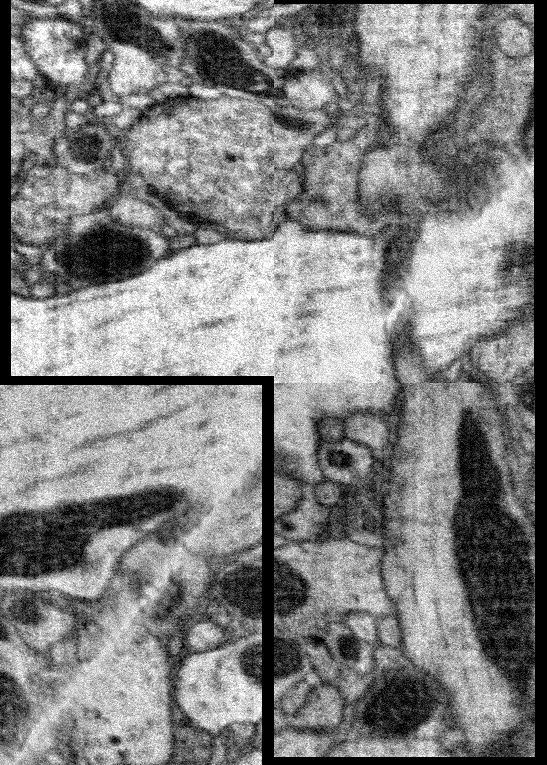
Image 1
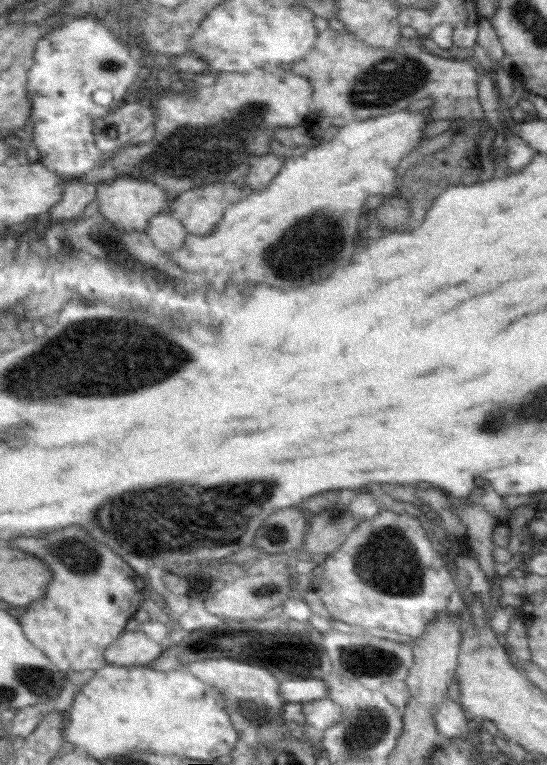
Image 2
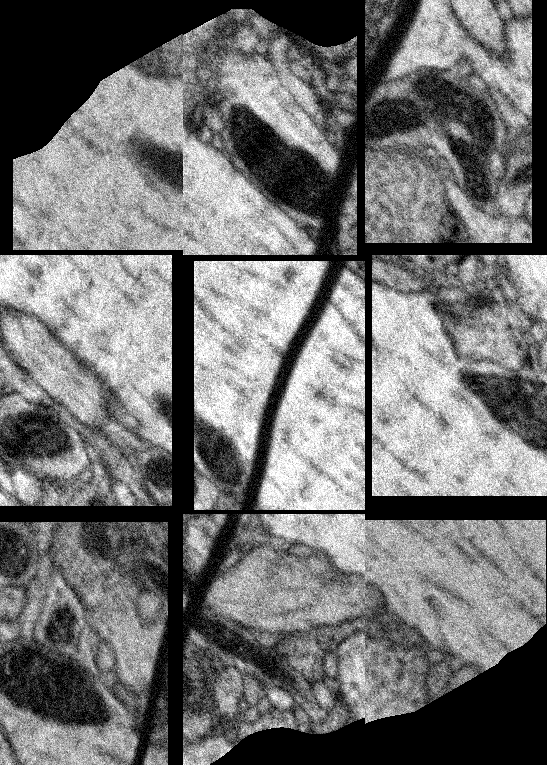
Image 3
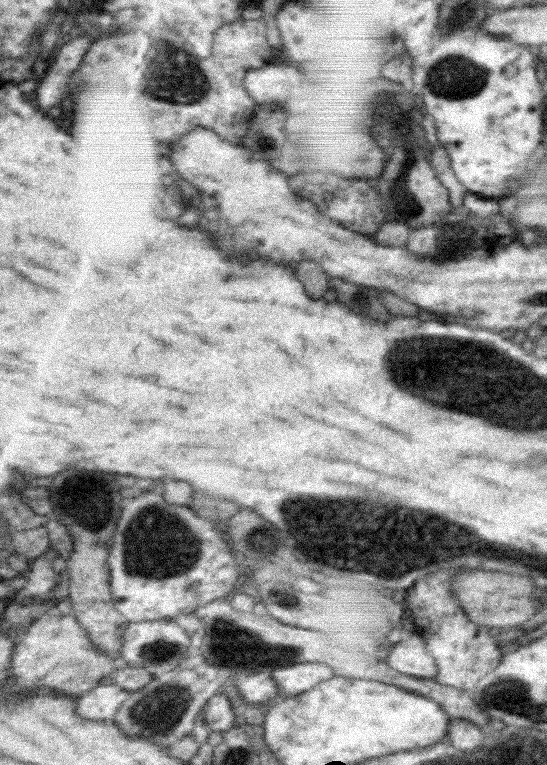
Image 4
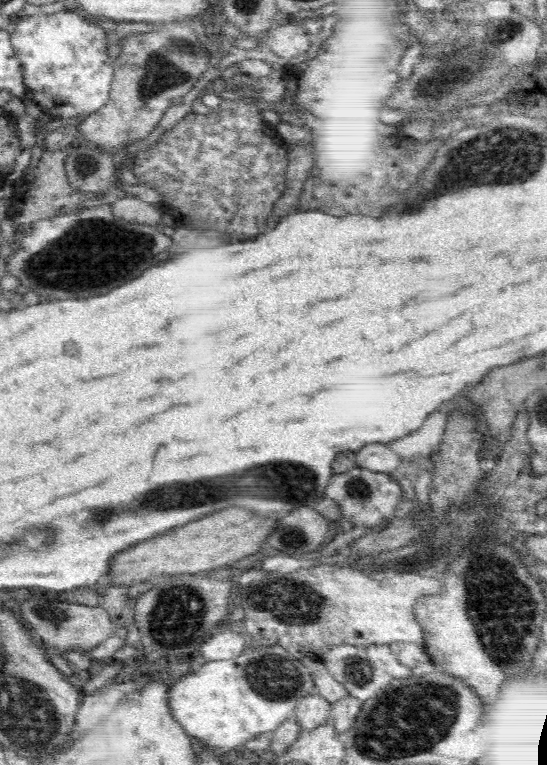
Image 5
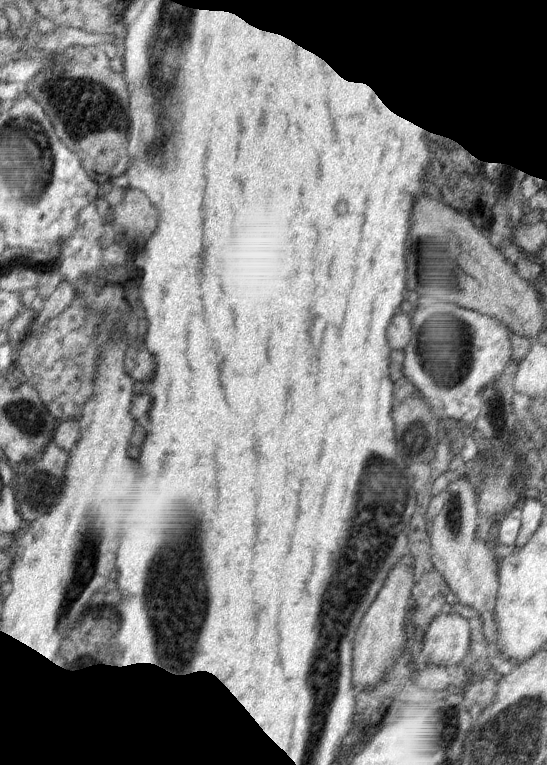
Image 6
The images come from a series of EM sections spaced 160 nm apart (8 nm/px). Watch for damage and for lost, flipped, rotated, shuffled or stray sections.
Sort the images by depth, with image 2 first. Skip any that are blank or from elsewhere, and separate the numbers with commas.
2, 4, 6, 3, 5, 1

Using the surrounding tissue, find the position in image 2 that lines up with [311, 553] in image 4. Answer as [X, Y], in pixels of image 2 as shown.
[228, 543]

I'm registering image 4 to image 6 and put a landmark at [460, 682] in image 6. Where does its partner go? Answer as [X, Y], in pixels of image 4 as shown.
[467, 682]

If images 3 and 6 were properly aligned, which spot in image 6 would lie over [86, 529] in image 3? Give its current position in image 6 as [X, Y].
[487, 464]

